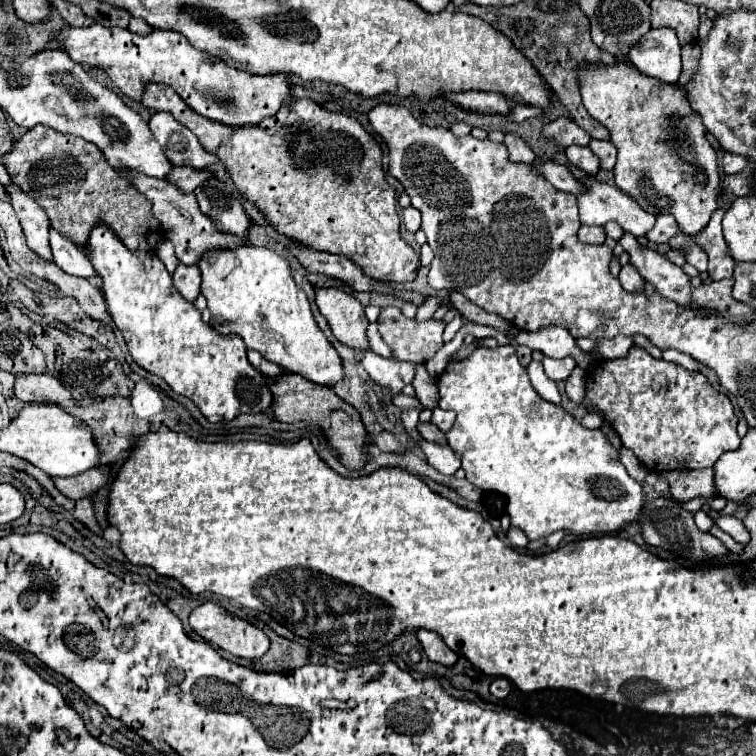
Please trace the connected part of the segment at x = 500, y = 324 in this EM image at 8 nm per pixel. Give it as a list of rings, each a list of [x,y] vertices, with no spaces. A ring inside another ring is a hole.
[[[452,291],[452,293],[450,293],[450,303],[452,303],[452,307],[454,307],[464,319],[468,319],[468,321],[472,321],[472,323],[488,325],[488,327],[494,327],[494,329],[498,329],[498,331],[502,331],[502,333],[506,333],[506,329],[510,327],[510,323],[506,323],[506,319],[482,311],[478,305],[470,303],[462,293]]]

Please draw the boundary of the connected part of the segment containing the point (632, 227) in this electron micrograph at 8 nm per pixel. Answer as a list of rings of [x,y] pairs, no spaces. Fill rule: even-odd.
[[[594,177],[582,179],[590,187],[586,195],[578,197],[580,205],[580,223],[582,225],[604,225],[608,221],[616,221],[624,231],[640,237],[646,235],[654,225],[656,217],[644,211],[630,195],[618,191],[608,183],[600,183]]]

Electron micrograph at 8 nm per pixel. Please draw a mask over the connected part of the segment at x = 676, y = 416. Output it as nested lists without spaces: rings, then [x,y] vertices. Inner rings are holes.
[[[638,345],[630,347],[628,355],[622,359],[600,361],[594,367],[594,383],[592,373],[587,376],[585,395],[582,405],[586,411],[600,415],[604,423],[608,423],[618,433],[622,445],[630,449],[652,473],[714,467],[722,453],[740,447],[740,437],[736,431],[738,417],[730,399],[724,393],[716,391],[702,373],[688,371],[682,365],[666,363],[664,359],[656,359]]]

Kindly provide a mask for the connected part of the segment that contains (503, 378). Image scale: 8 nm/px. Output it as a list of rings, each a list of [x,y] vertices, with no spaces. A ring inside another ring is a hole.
[[[500,345],[498,349],[476,347],[466,359],[450,359],[436,383],[440,391],[438,407],[456,413],[454,427],[446,437],[462,461],[466,479],[482,491],[494,491],[506,497],[512,527],[522,529],[528,539],[548,537],[560,529],[576,535],[608,533],[638,519],[644,503],[642,485],[626,473],[616,449],[600,429],[584,429],[560,405],[544,401],[534,391],[526,369],[516,357],[514,345]]]

